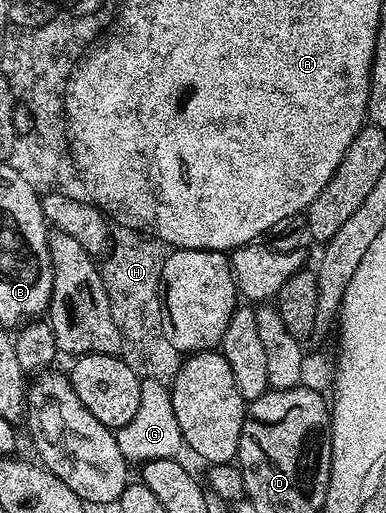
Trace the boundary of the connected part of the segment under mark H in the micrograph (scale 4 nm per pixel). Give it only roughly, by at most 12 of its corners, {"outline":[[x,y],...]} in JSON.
{"outline":[[128,227],[100,270],[141,374],[170,385],[184,355],[162,328],[168,248]]}

